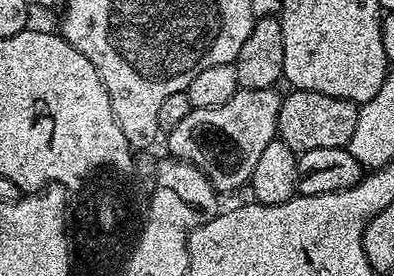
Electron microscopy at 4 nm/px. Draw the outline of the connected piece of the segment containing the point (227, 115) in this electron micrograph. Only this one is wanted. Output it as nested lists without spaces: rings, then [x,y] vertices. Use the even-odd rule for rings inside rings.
[[[239,89],[228,100],[228,104],[220,104],[216,108],[200,108],[199,110],[191,108],[188,116],[176,124],[168,132],[170,138],[169,153],[182,162],[192,164],[214,186],[215,190],[223,195],[230,194],[233,190],[238,190],[247,185],[252,176],[252,168],[256,168],[256,160],[268,148],[268,144],[275,141],[278,132],[278,117],[280,116],[280,104],[283,95],[277,89],[272,90],[243,90]]]

